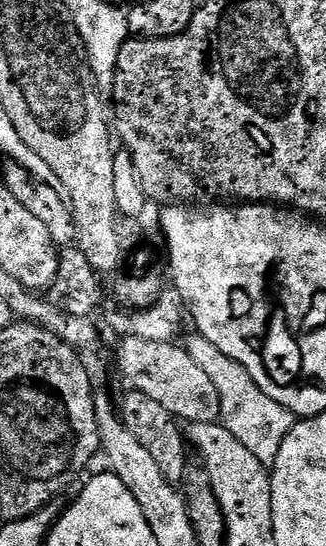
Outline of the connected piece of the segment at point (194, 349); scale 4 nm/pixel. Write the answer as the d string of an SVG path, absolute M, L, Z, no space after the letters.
M198 333L191 334L185 348L189 357L203 370L215 383L220 397L220 420L231 434L257 459L264 464L270 464L276 459L283 439L293 429L295 424L289 409L275 403L246 373L241 364L235 363L229 356L221 351L208 339Z

